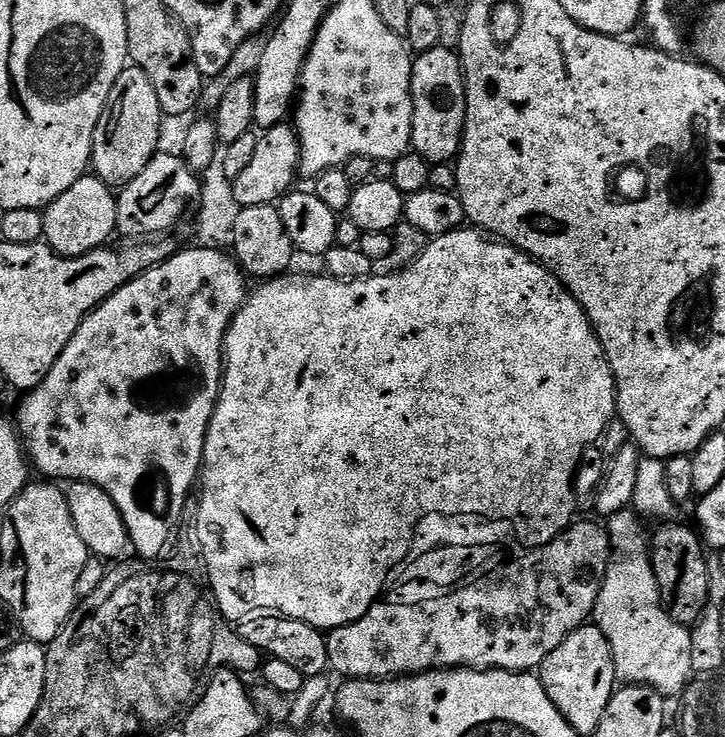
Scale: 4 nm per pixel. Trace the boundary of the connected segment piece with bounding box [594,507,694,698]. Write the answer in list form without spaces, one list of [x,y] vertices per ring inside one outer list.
[[[629,507],[607,517],[612,553],[596,599],[594,624],[602,630],[606,642],[610,642],[617,681],[628,686],[652,688],[665,698],[679,697],[694,676],[691,668],[691,631],[674,622],[664,608],[652,569],[650,528],[634,511]]]

